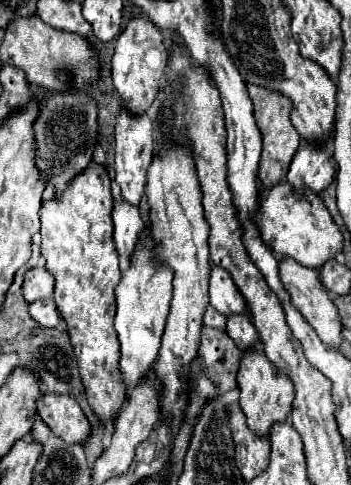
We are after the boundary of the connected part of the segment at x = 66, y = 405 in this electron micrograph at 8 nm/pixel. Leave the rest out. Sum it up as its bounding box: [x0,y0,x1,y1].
[37,393,91,445]

